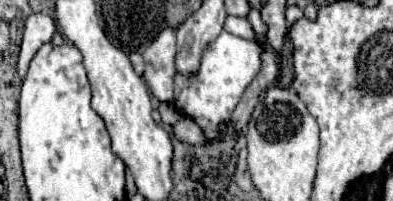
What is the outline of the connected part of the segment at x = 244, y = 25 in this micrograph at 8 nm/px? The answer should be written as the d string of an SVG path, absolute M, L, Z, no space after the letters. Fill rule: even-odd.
M228 16L226 24L224 24L224 30L230 32L230 34L234 34L234 36L240 36L244 40L256 40L256 32L254 32L252 24L246 18Z

